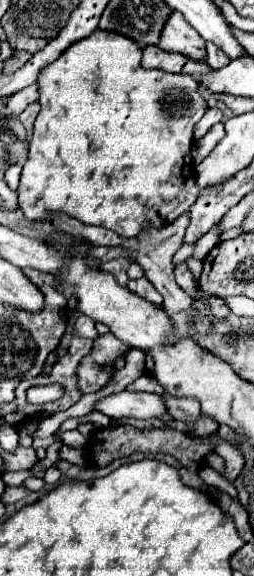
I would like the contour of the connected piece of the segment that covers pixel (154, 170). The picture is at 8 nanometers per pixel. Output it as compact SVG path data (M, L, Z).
M96 29L94 33L90 33L90 37L84 37L76 43L72 43L56 61L48 63L40 71L40 75L38 75L40 99L38 101L40 101L42 109L34 123L34 133L28 143L28 161L22 167L22 179L20 179L20 187L18 187L18 201L20 201L20 209L24 211L26 219L44 219L46 211L62 211L86 225L100 225L100 227L106 227L106 229L118 233L120 237L134 237L140 233L140 229L144 225L162 227L162 225L172 223L180 213L188 211L190 205L196 201L200 191L196 189L196 185L190 185L190 189L184 191L184 183L194 173L194 169L192 169L194 167L192 165L194 125L208 111L206 99L200 93L200 83L192 75L166 73L162 69L146 69L146 67L142 67L140 59L142 59L142 49L136 45L136 41L132 41L130 37L124 37L120 33Z

